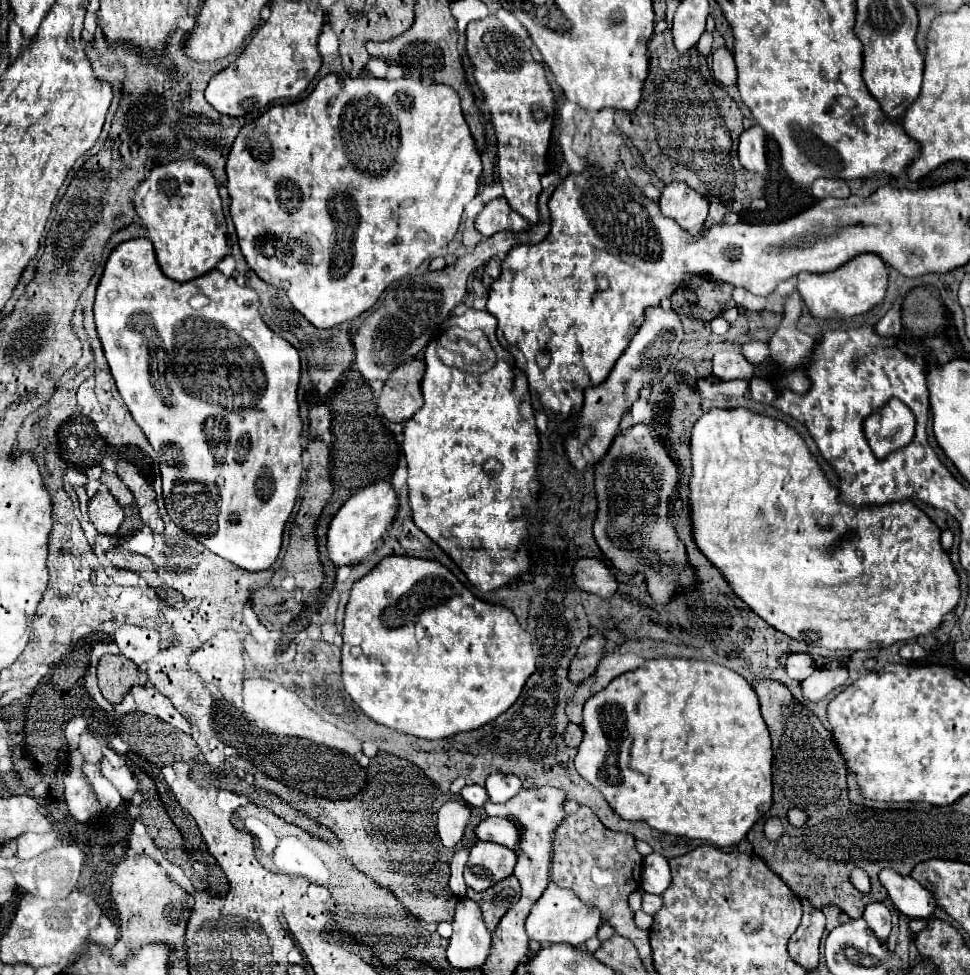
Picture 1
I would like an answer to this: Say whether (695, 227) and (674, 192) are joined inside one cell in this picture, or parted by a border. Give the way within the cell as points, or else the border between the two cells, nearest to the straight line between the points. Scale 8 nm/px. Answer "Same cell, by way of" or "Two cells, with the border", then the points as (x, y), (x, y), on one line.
Same cell, by way of (692, 214)

